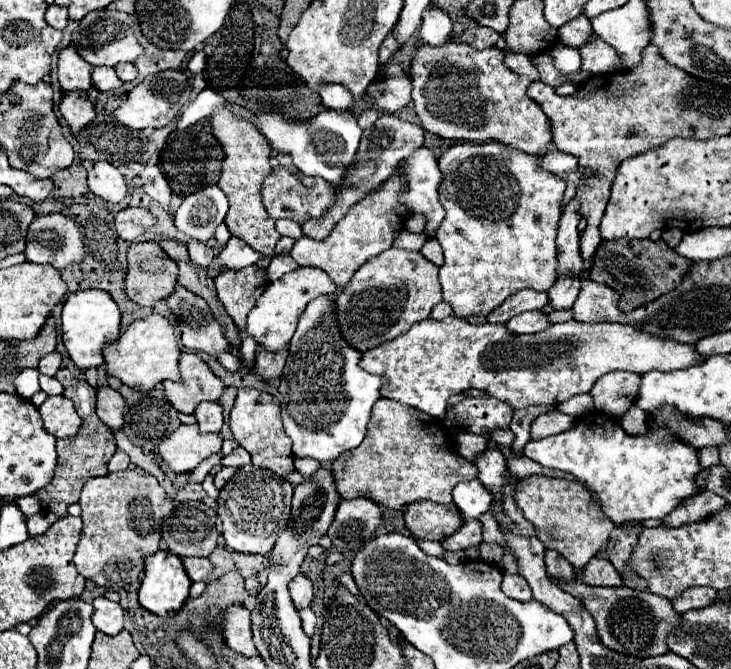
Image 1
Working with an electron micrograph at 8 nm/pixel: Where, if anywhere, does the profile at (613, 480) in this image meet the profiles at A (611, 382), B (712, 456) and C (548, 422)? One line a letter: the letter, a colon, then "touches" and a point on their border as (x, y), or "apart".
A: touches (607, 415)
B: touches (698, 459)
C: touches (556, 433)

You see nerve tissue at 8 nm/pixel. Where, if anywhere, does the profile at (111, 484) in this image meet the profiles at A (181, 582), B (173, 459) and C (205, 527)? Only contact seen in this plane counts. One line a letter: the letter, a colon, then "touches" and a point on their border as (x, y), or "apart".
A: touches (144, 564)
B: apart
C: touches (160, 528)

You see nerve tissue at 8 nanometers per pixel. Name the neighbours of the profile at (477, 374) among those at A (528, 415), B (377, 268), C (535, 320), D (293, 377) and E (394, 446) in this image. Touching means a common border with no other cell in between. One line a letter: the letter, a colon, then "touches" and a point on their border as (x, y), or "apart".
A: touches (532, 406)
B: touches (394, 337)
C: touches (525, 333)
D: touches (373, 374)
E: touches (412, 407)

